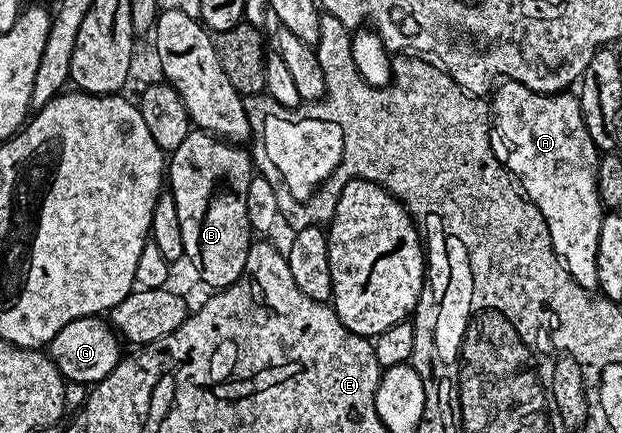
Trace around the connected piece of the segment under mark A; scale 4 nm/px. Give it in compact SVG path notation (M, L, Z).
M503 80L490 97L491 142L495 157L507 168L517 181L524 196L534 208L541 210L549 226L555 253L577 283L588 290L598 289L597 237L601 235L601 222L605 209L599 197L597 174L601 153L595 148L582 118L578 99L571 94L548 94L534 92L516 80Z

